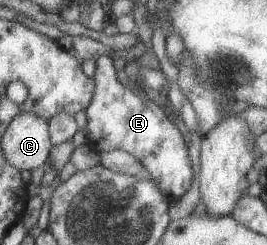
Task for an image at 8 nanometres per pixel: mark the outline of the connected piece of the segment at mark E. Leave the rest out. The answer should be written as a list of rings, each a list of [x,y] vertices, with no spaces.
[[[99,56],[96,61],[96,91],[84,113],[85,133],[89,147],[101,152],[123,150],[133,154],[156,179],[161,193],[179,200],[191,187],[191,159],[185,139],[166,111],[152,100],[141,100],[133,88],[121,83],[113,67],[113,56]]]

